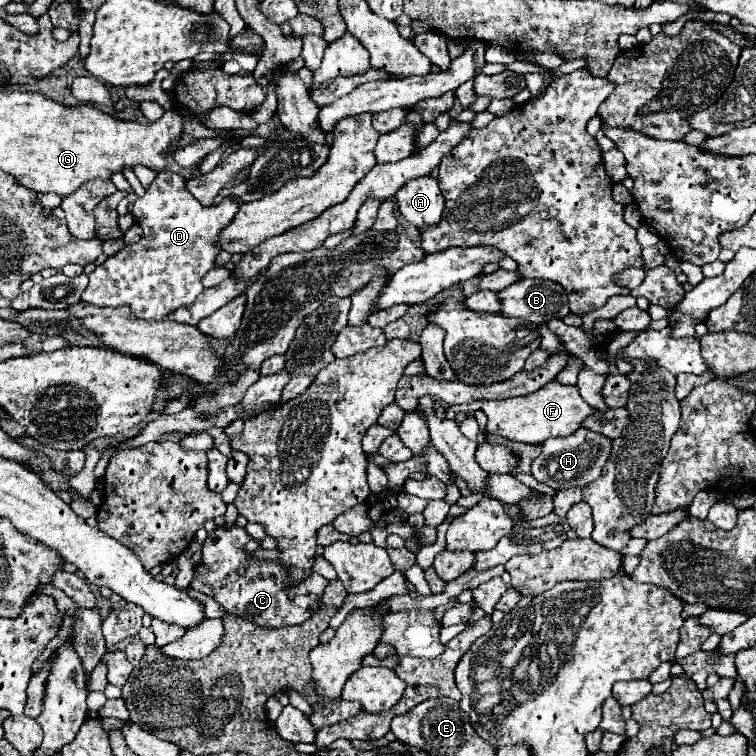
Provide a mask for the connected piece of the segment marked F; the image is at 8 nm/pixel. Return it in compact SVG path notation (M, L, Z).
M556 380L548 382L544 388L528 394L528 396L516 396L506 400L478 400L464 406L446 406L446 418L454 418L458 412L476 412L482 410L488 416L486 434L496 434L512 442L524 442L524 444L542 444L550 436L570 436L574 430L580 428L586 416L596 412L590 404L586 404L576 386L564 386Z

